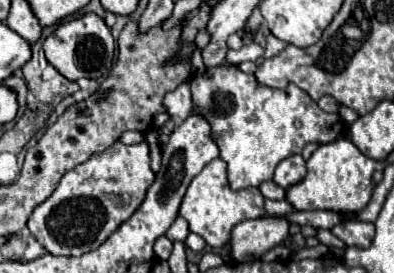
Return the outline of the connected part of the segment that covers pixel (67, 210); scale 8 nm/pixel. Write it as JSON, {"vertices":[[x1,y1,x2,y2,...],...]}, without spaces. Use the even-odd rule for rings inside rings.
{"vertices":[[115,141,111,147,107,147,103,153,93,153,85,163,77,165,75,169,67,171,53,191,49,199,45,199,41,205,37,205,27,221,27,227,31,229,33,237,51,253,51,255,75,255,81,257,99,245,105,243,105,239,121,227,143,203,147,189,155,181,155,175,149,167,149,145,123,145,121,141]]}

